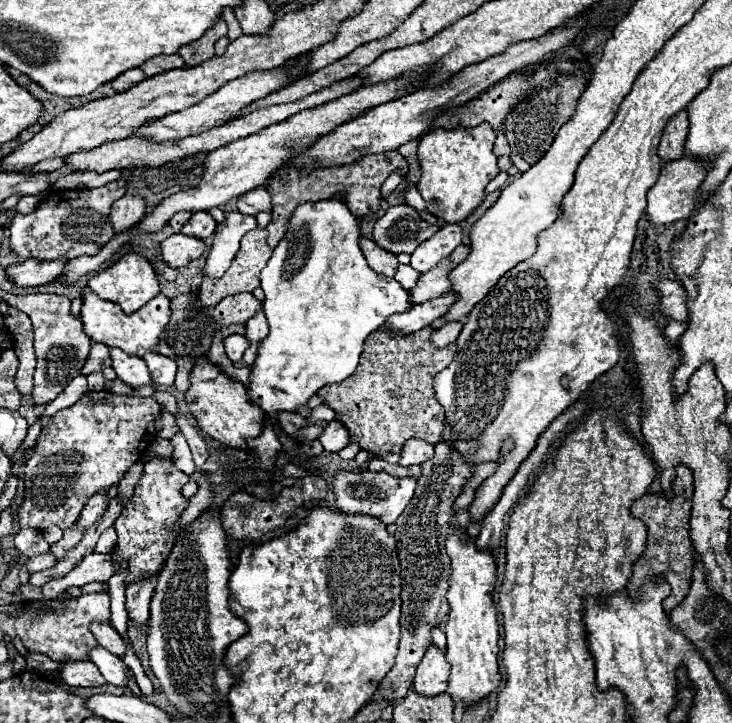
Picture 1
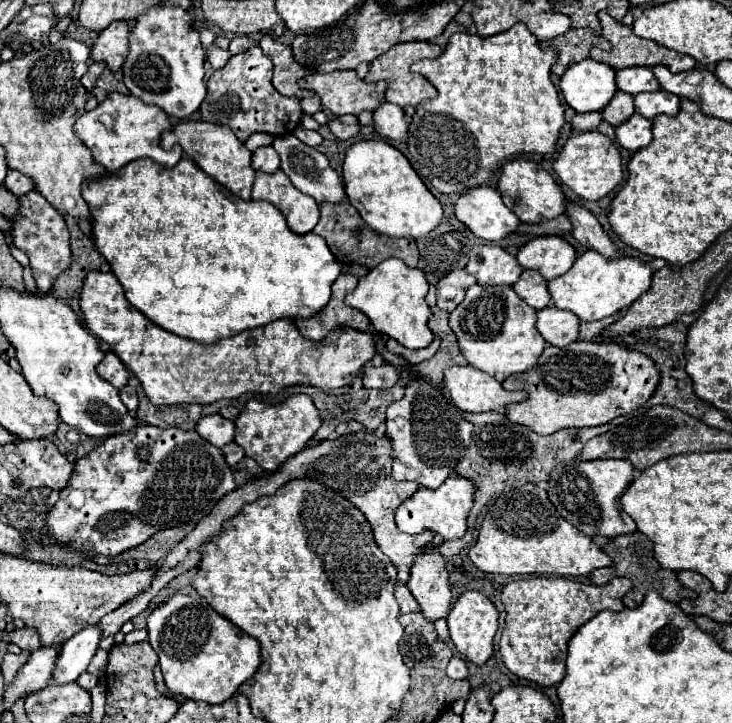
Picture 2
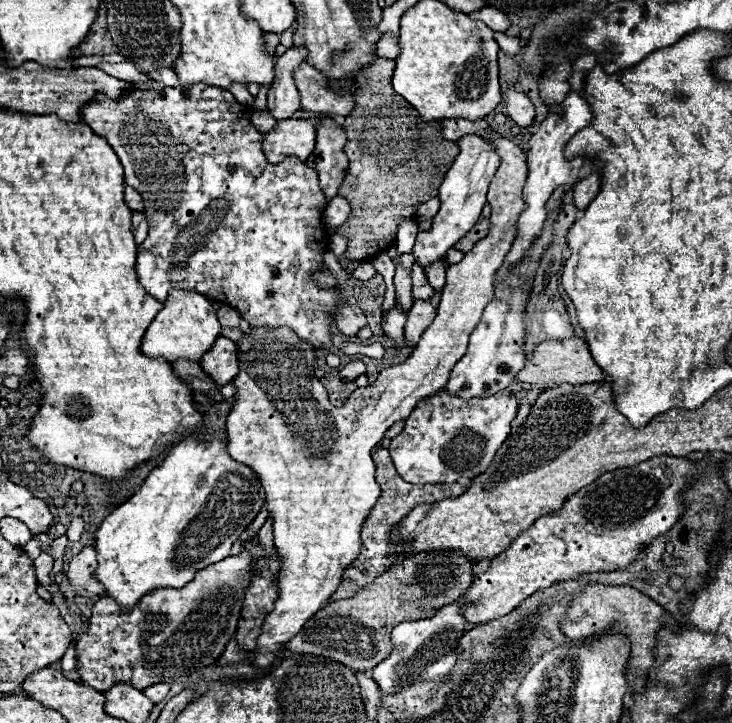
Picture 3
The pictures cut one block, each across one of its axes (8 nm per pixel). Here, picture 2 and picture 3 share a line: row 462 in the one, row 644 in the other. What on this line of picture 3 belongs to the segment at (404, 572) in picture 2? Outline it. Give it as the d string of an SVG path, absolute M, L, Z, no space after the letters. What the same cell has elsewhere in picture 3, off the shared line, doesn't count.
M458 552L414 554L388 568L388 572L364 586L352 598L330 602L326 608L318 610L306 626L288 644L284 644L284 648L296 654L306 652L338 660L356 672L372 670L380 660L384 660L384 656L388 656L388 652L392 652L390 632L396 624L436 616L438 608L444 608L464 596L472 578L472 562Z

